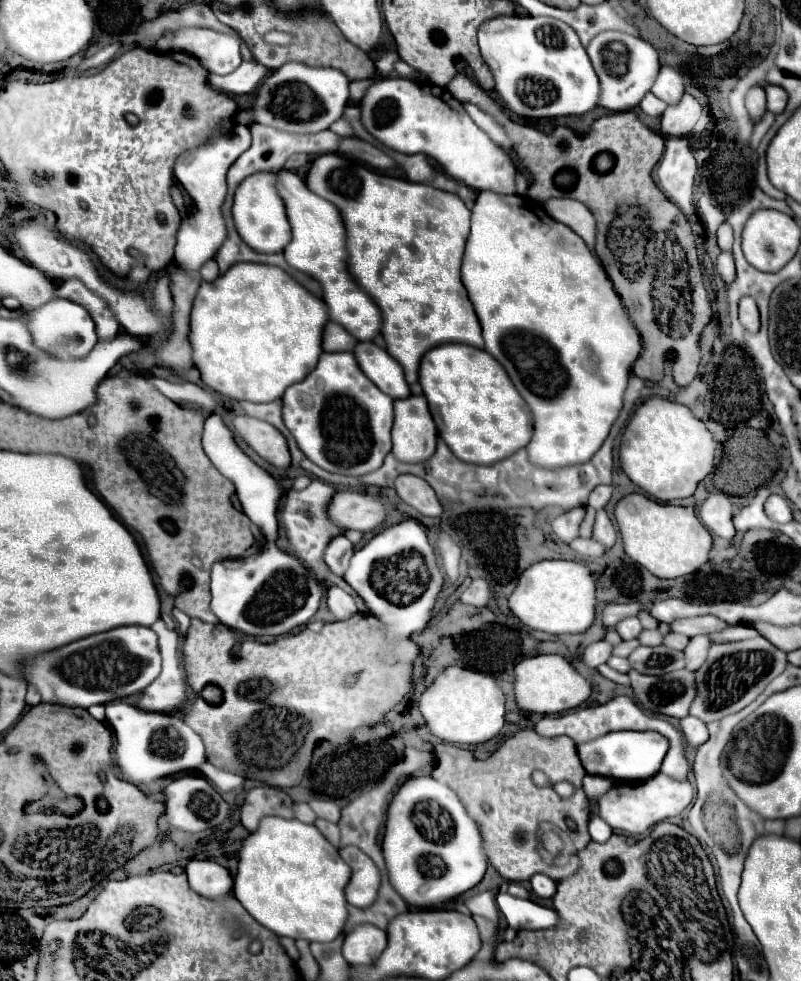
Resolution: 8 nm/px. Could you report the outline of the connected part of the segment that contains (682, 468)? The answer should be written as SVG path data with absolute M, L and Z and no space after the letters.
M654 396L642 402L630 418L620 444L624 474L646 492L646 496L670 502L694 494L700 480L714 470L716 442L692 412L676 402Z

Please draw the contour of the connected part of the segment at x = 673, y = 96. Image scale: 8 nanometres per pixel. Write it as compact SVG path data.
M662 66L660 74L652 86L652 94L664 100L666 104L678 104L678 100L684 94L684 82L682 74L670 66Z

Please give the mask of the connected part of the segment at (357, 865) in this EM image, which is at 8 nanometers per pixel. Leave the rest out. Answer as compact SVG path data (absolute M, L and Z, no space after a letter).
M344 846L338 850L342 860L352 868L350 884L344 888L346 902L356 908L366 908L376 900L380 886L380 872L376 864L356 846Z

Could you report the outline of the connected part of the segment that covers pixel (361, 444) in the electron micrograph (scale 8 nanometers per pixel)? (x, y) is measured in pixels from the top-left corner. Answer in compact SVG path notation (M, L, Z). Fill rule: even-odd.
M324 352L316 368L298 384L286 388L282 396L282 420L290 434L296 438L298 448L306 454L308 460L320 468L344 474L344 476L364 476L382 466L386 454L390 452L390 430L392 430L392 398L386 396L374 382L370 382L364 372L358 368L352 352Z

